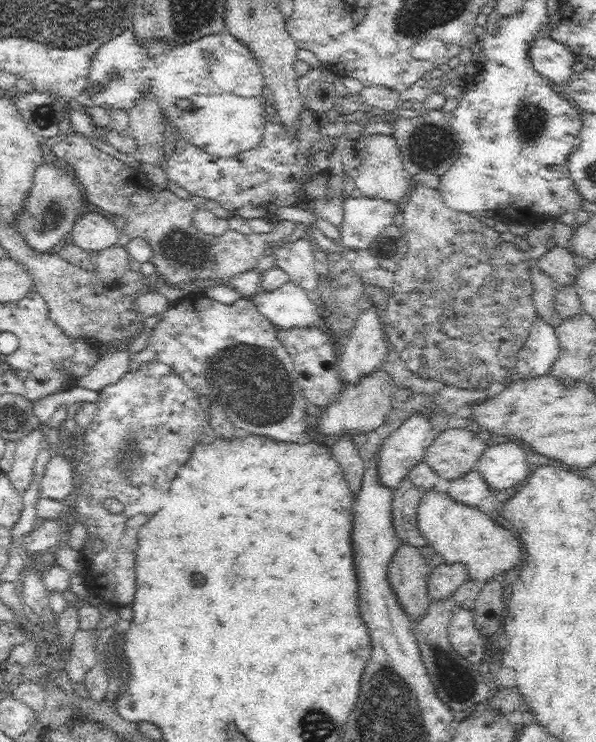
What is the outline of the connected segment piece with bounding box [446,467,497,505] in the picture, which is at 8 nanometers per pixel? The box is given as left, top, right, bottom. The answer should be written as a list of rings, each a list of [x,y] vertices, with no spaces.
[[[476,467],[468,470],[464,476],[448,480],[446,485],[452,497],[472,505],[478,505],[483,498],[497,491]]]

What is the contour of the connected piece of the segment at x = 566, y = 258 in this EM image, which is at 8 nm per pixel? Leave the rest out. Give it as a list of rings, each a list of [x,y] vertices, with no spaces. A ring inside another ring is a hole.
[[[552,246],[537,261],[538,266],[546,273],[552,275],[557,284],[568,284],[574,282],[579,267],[576,266],[577,252],[569,246]]]

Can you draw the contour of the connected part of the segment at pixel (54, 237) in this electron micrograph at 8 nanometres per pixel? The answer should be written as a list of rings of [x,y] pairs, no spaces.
[[[40,164],[34,171],[32,181],[20,210],[14,213],[8,227],[18,233],[32,251],[46,253],[50,249],[58,249],[61,240],[70,234],[84,198],[71,170],[65,165]]]

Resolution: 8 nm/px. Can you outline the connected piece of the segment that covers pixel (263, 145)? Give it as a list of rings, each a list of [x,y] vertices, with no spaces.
[[[312,69],[303,76],[296,76],[295,85],[300,108],[296,115],[295,127],[292,129],[278,113],[274,106],[274,97],[264,98],[264,124],[259,143],[238,153],[227,155],[214,154],[204,147],[196,145],[188,137],[180,133],[180,127],[173,125],[174,140],[172,154],[166,152],[164,142],[161,144],[161,156],[157,165],[166,173],[167,179],[175,182],[190,195],[196,195],[218,202],[229,217],[241,217],[254,220],[263,218],[278,225],[280,208],[298,207],[308,203],[308,186],[310,182],[324,180],[324,184],[332,177],[329,169],[310,174],[310,165],[318,154],[330,156],[336,148],[336,138],[324,134],[322,130],[323,115],[312,109],[308,99],[309,86],[320,78],[320,69]]]

